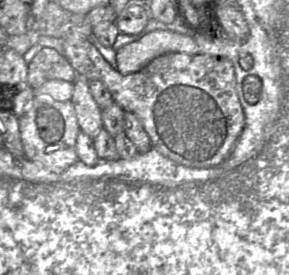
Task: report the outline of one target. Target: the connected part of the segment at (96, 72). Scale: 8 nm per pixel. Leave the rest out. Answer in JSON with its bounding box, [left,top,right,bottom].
[64,33,245,168]

